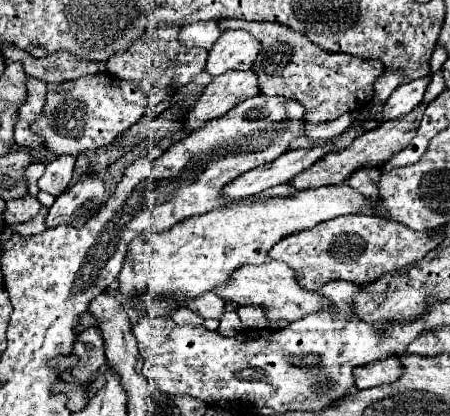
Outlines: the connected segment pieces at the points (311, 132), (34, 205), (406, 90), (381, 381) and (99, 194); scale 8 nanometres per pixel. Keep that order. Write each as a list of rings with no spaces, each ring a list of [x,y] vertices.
[[[343,115],[343,119],[335,119],[335,123],[321,123],[321,125],[305,125],[305,135],[309,139],[331,139],[347,129],[351,123],[351,115]]]
[[[27,195],[27,197],[21,197],[21,199],[7,201],[3,217],[9,225],[17,225],[17,223],[25,223],[31,217],[35,217],[39,213],[39,209],[41,209],[41,203],[35,197]]]
[[[429,77],[415,79],[409,83],[401,83],[385,103],[383,111],[387,111],[387,119],[395,119],[399,115],[407,115],[413,107],[417,107],[423,101],[423,95],[429,85]]]
[[[389,357],[389,359],[379,359],[375,363],[367,363],[361,367],[355,367],[353,375],[355,375],[355,385],[357,389],[371,389],[371,387],[379,387],[379,385],[387,385],[395,379],[399,379],[401,375],[401,363],[397,357]]]
[[[97,175],[81,177],[81,181],[67,189],[63,195],[55,199],[55,203],[49,207],[45,225],[47,229],[57,225],[83,225],[91,215],[95,215],[103,207],[105,187],[103,181],[97,179]]]

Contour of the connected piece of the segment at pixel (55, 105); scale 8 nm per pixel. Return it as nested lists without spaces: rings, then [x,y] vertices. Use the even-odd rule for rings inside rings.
[[[111,73],[85,75],[75,81],[47,83],[43,113],[31,123],[31,131],[39,135],[53,155],[79,155],[109,145],[119,133],[127,131],[145,115],[145,95],[133,81],[119,79]]]

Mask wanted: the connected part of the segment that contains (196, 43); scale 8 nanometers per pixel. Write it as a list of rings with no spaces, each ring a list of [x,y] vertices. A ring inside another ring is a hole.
[[[207,21],[207,23],[191,23],[191,27],[181,29],[181,43],[185,47],[203,47],[209,49],[221,35],[221,29],[217,21]]]

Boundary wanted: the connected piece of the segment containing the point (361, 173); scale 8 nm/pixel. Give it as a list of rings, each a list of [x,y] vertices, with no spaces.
[[[361,167],[359,171],[353,171],[345,183],[357,191],[363,191],[363,195],[375,195],[375,181],[379,181],[379,175],[379,167]]]

